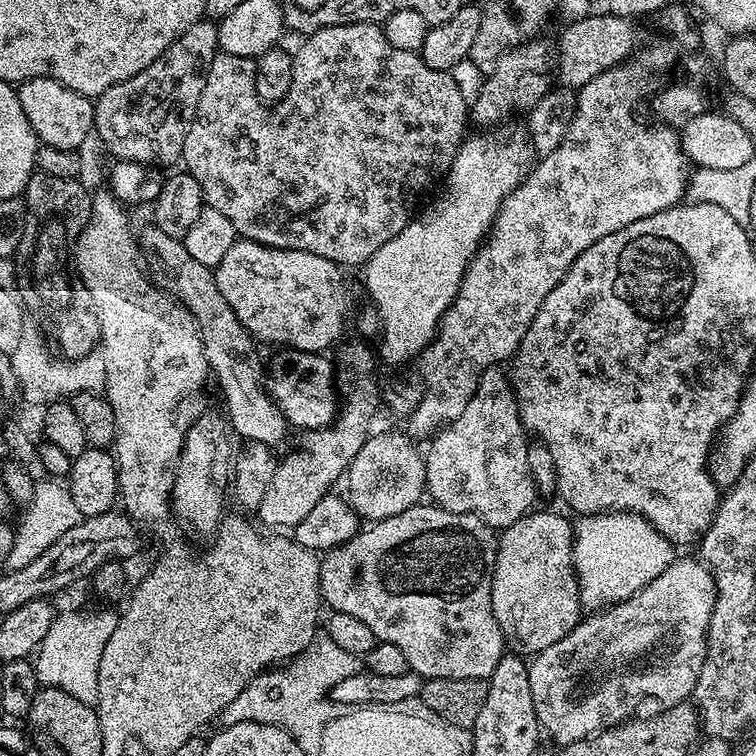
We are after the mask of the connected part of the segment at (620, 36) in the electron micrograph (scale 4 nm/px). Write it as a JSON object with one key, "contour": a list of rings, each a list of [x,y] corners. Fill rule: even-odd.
{"contour":[[[589,14],[563,25],[560,45],[554,48],[554,76],[564,90],[579,90],[598,74],[624,63],[637,51],[636,28],[626,16]]]}

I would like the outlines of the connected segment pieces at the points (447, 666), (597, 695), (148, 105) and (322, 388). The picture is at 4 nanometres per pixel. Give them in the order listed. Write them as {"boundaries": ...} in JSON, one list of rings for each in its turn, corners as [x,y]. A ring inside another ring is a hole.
{"boundaries":[[[[421,502],[402,514],[394,514],[384,520],[369,523],[367,527],[365,532],[357,531],[345,544],[333,548],[320,560],[321,601],[327,607],[329,604],[329,609],[332,612],[354,614],[354,618],[366,622],[366,626],[370,626],[370,630],[374,630],[377,641],[385,640],[398,646],[398,650],[402,650],[402,654],[406,654],[409,669],[429,680],[434,678],[487,680],[488,677],[492,676],[494,666],[498,666],[498,662],[506,655],[506,641],[494,618],[494,610],[492,609],[492,569],[490,565],[496,559],[497,533],[477,516],[471,516],[468,512],[451,512],[445,508],[437,508],[428,502]]],[[[673,559],[667,570],[658,574],[658,578],[651,580],[645,588],[638,590],[630,598],[626,598],[620,604],[609,604],[603,610],[596,610],[589,618],[581,619],[562,642],[554,642],[546,650],[536,653],[534,659],[528,664],[530,674],[530,694],[534,694],[534,710],[540,720],[540,727],[545,733],[548,732],[557,741],[557,745],[573,744],[579,740],[585,740],[588,736],[594,736],[597,732],[604,731],[605,728],[612,728],[621,720],[633,715],[632,707],[639,700],[657,700],[657,705],[667,706],[669,704],[682,704],[691,697],[692,691],[696,688],[698,678],[702,674],[702,666],[706,662],[706,646],[708,645],[708,627],[712,617],[712,603],[716,600],[716,586],[714,577],[707,567],[699,559],[680,560]]],[[[201,18],[197,24],[190,26],[161,56],[146,70],[134,74],[134,78],[126,78],[126,82],[118,82],[110,86],[101,96],[95,97],[96,122],[95,135],[100,135],[102,143],[116,160],[136,162],[145,166],[161,166],[172,164],[184,154],[186,130],[190,130],[190,122],[194,122],[194,114],[198,110],[198,98],[202,98],[202,86],[206,86],[206,74],[210,70],[210,62],[214,62],[220,47],[218,27],[211,19]]],[[[296,352],[288,354],[292,356],[280,356],[272,365],[266,368],[266,387],[268,395],[278,406],[278,410],[288,421],[293,429],[319,430],[327,428],[336,418],[338,411],[338,380],[334,375],[334,364],[327,360],[327,355],[319,352]]]]}

